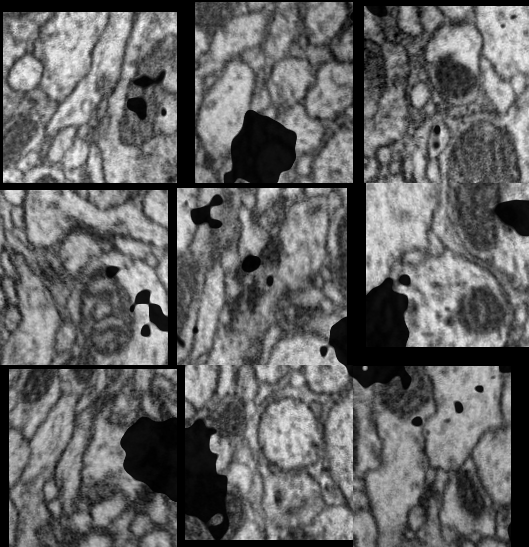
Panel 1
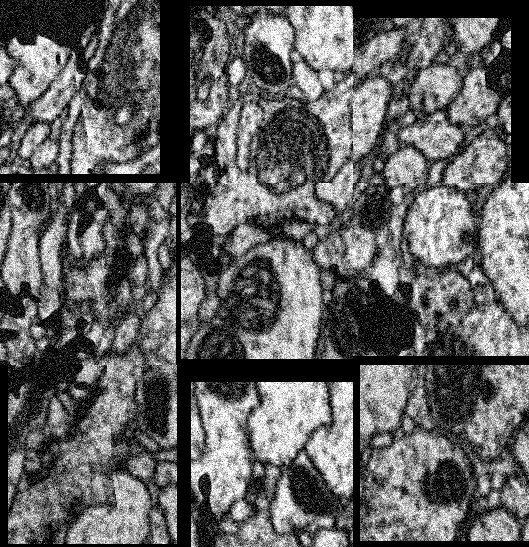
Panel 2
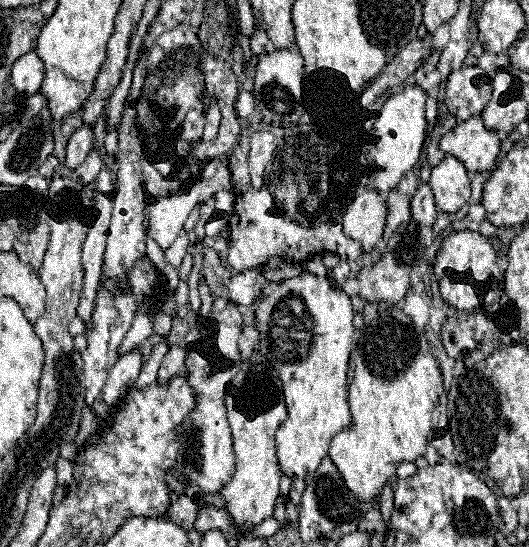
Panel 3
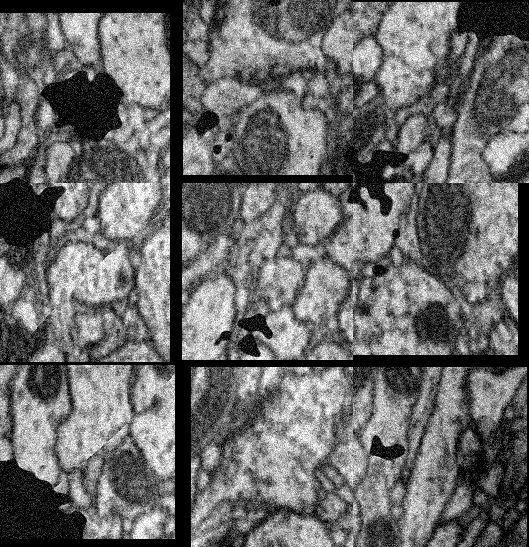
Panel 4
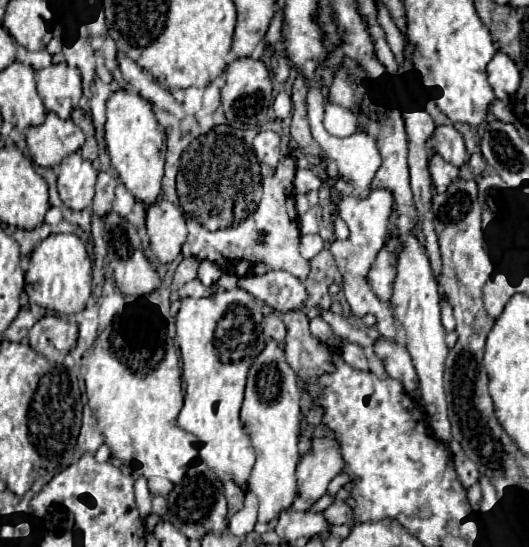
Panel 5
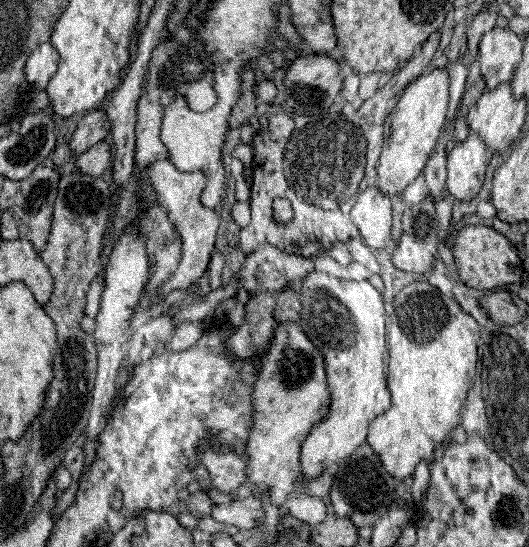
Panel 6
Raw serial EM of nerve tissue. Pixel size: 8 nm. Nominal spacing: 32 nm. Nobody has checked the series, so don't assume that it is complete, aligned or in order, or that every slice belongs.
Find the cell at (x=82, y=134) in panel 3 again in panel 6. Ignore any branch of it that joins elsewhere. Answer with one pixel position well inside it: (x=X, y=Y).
(x=94, y=128)

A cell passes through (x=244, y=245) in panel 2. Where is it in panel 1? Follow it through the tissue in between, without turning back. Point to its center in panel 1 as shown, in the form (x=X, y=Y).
(x=84, y=244)

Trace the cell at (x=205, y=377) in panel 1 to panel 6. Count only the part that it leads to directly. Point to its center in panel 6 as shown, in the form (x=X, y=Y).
(x=372, y=219)

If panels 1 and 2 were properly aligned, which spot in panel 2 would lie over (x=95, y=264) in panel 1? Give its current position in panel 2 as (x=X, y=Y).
(x=256, y=248)

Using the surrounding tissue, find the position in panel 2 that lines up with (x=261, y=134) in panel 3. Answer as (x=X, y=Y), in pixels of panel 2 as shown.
(x=250, y=104)

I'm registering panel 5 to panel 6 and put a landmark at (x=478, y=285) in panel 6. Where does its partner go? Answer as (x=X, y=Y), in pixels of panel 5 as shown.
(x=72, y=309)

